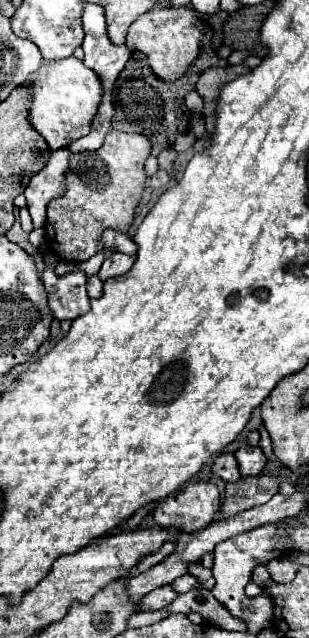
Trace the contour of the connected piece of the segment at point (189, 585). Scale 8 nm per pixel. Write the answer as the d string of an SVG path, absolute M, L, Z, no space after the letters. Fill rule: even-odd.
M181 575L179 579L175 579L173 583L171 583L171 589L177 593L177 595L181 595L181 593L187 593L187 591L191 591L191 589L195 589L195 587L199 587L199 583L197 583L197 579L193 579L193 575Z

